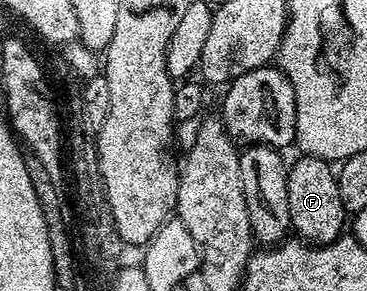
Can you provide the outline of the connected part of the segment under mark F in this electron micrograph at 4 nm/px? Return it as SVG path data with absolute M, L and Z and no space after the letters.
M298 156L295 162L289 163L286 179L288 180L288 216L290 217L290 229L301 241L315 246L327 246L343 237L348 226L348 211L344 208L344 200L340 200L340 188L335 167L322 158L308 158Z

